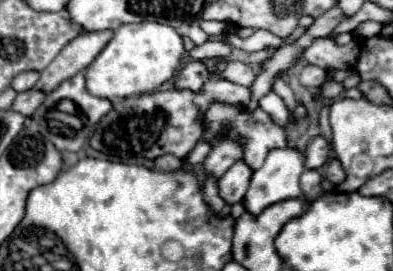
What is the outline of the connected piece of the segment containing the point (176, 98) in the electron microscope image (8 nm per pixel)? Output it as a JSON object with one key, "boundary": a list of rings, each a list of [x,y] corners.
{"boundary":[[[208,80],[202,88],[202,94],[194,94],[190,90],[166,90],[124,98],[122,102],[114,104],[112,110],[98,122],[90,138],[90,146],[112,158],[144,156],[148,160],[156,160],[164,154],[184,158],[202,136],[202,110],[206,110],[214,100],[246,106],[250,100],[250,90],[228,80]]]}

